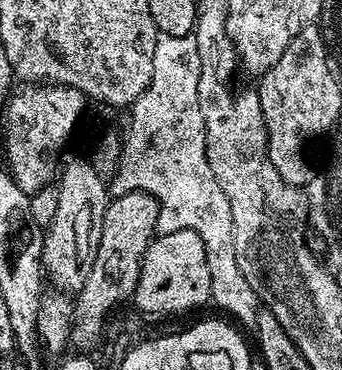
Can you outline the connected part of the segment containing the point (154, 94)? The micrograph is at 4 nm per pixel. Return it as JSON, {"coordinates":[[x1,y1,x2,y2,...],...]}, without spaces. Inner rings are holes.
{"coordinates":[[193,35,163,36,156,42,156,54,152,54,152,82,144,94,129,109,130,129,124,132,122,157,119,159,119,172,108,184,111,197,123,196,129,192,147,192,158,199,158,232,172,234,176,230,192,230,200,234,208,254,208,274,210,275,210,300,218,308,227,312,239,325,257,325,260,311,258,295,248,286,248,278,240,274,236,262,236,242,232,234,232,210,224,190,212,174,206,157,206,131,204,118,200,114,200,98,196,98,196,82,200,82,200,54,196,50]]}

